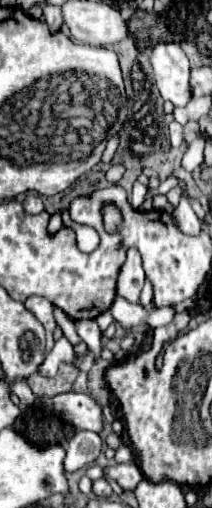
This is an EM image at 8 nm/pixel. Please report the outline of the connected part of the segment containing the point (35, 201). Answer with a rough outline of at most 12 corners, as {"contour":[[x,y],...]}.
{"contour":[[26,196],[24,210],[40,214],[44,210],[40,196]]}

